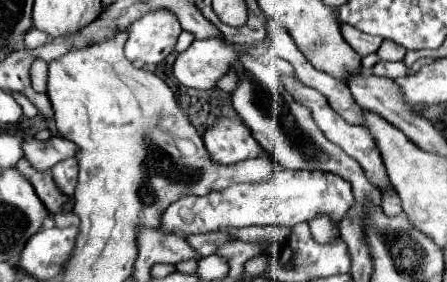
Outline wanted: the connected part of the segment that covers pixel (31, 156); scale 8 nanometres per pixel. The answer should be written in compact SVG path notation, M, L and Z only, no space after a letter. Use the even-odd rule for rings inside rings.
M51 137L49 141L37 141L37 139L27 139L23 145L25 159L31 163L33 169L37 171L49 171L57 161L65 161L69 157L77 155L77 145L73 141L65 141L63 137Z

